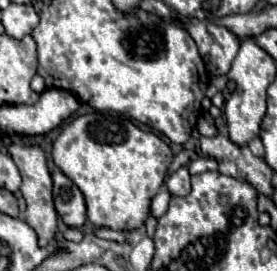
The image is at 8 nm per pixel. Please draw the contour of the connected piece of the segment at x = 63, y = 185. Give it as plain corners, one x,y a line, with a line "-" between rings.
58,169
54,179
54,207
68,227
82,227
86,223
86,203
80,189

